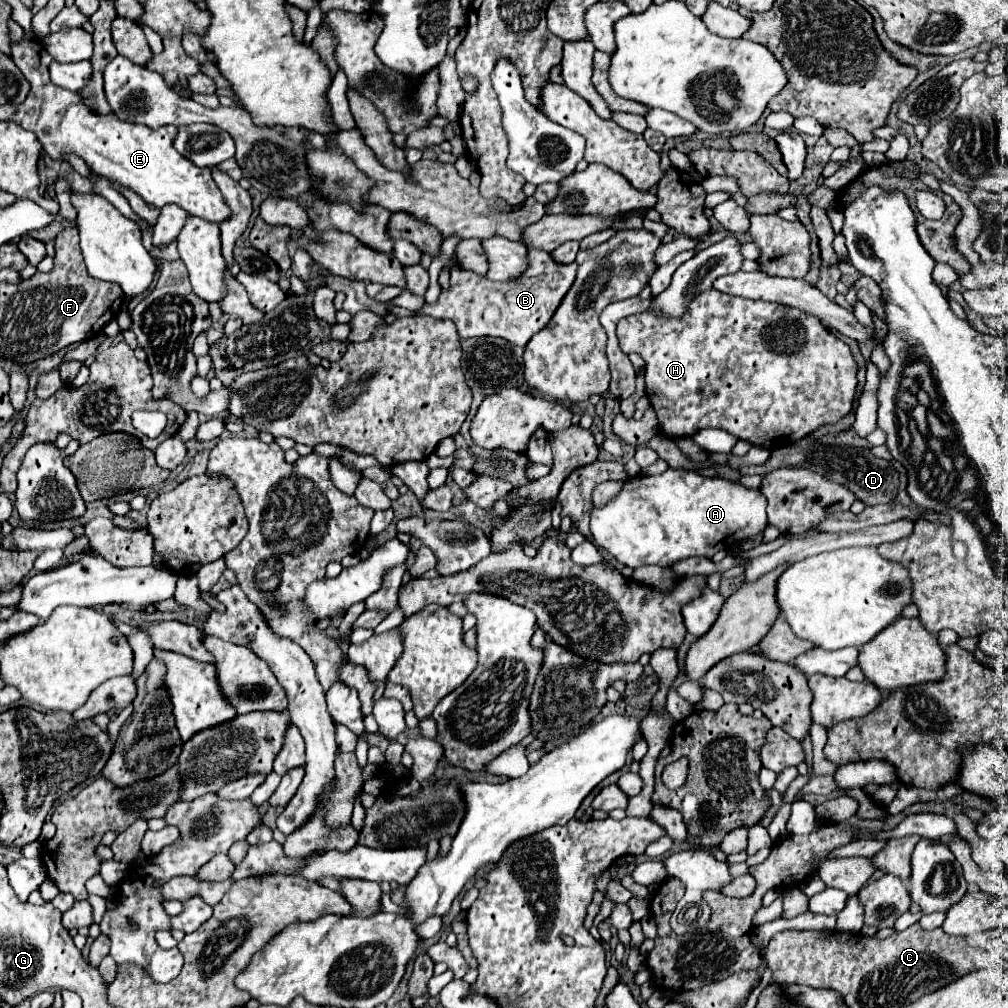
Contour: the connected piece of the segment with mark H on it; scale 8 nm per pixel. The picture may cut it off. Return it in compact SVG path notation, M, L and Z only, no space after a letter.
M706 290L700 296L694 298L694 302L690 304L688 312L682 318L674 318L674 320L660 320L660 316L654 314L654 310L646 310L642 314L634 314L628 318L622 318L618 322L618 340L620 340L620 348L630 354L636 352L642 356L644 360L644 382L646 382L646 394L648 400L652 404L652 408L658 414L660 420L660 430L672 438L672 436L690 436L702 428L722 428L726 432L730 432L732 436L746 440L754 446L762 446L768 450L774 448L784 448L794 444L796 440L812 434L814 430L818 430L824 424L836 424L838 420L842 420L850 410L852 410L852 398L858 386L856 380L856 362L852 358L852 352L848 348L848 344L844 344L840 338L836 338L818 318L808 316L796 308L786 308L782 304L772 304L772 302L764 302L764 300L748 300L748 298L740 298L740 296L726 296L724 292L718 290Z

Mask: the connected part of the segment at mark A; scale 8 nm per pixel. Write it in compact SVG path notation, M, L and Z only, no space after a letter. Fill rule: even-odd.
M668 468L666 472L662 474L656 474L656 476L636 476L636 478L630 478L624 482L624 488L622 492L612 498L604 508L594 508L592 510L592 516L590 516L590 532L596 540L596 544L604 550L608 550L608 554L620 562L622 566L632 566L632 568L640 568L644 564L656 564L656 566L662 566L662 568L668 568L672 566L674 562L678 560L684 560L684 558L690 558L690 556L706 556L706 558L712 558L712 554L718 550L718 548L726 548L726 546L732 546L744 538L752 538L756 536L762 528L766 526L766 496L762 496L762 490L760 488L746 488L742 486L740 482L732 482L732 480L726 480L726 478L720 478L720 476L702 476L698 472L688 472L688 470L672 470Z

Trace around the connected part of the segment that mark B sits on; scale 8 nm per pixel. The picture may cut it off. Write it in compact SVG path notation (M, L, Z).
M528 250L528 268L518 280L490 282L476 272L458 270L450 272L450 286L440 292L438 300L424 304L418 312L410 312L400 306L390 306L394 316L424 314L434 318L450 318L456 324L460 338L472 336L498 336L516 346L526 346L528 340L544 328L560 306L564 294L570 290L576 278L576 264L558 264L552 254L544 250Z

